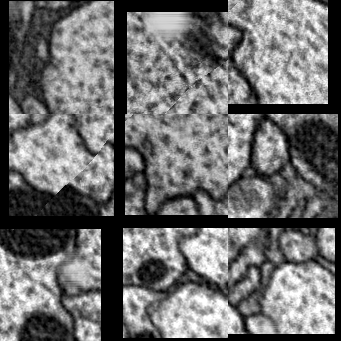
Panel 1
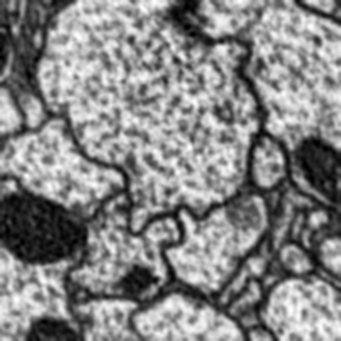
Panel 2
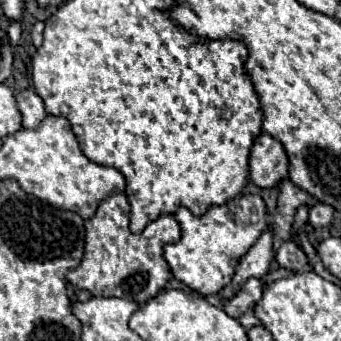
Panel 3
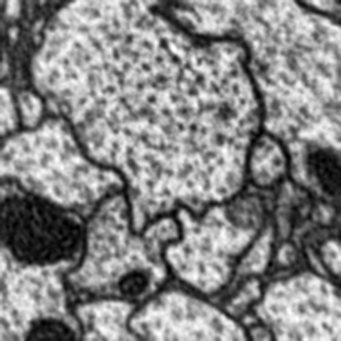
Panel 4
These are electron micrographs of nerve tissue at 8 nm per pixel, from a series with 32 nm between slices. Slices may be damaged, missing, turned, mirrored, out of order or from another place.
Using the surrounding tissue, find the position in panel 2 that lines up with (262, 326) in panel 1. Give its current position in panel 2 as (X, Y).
(264, 340)

